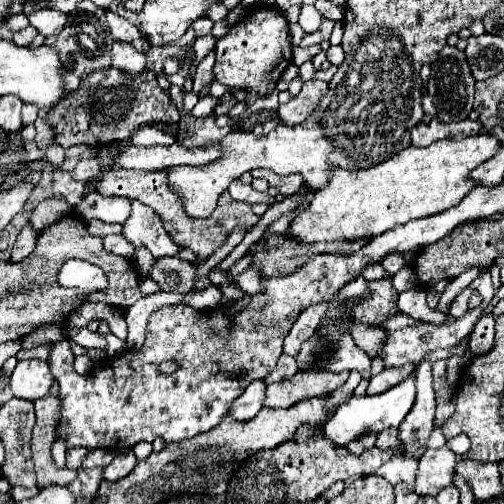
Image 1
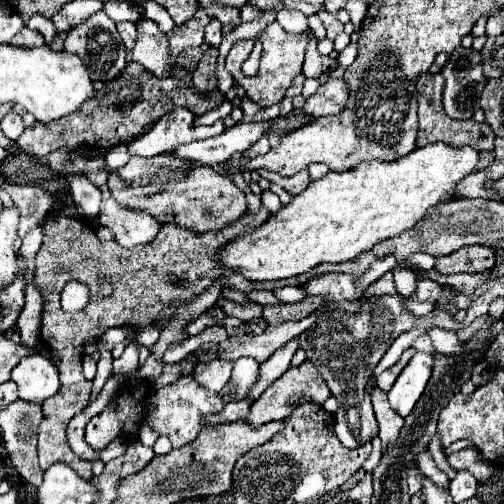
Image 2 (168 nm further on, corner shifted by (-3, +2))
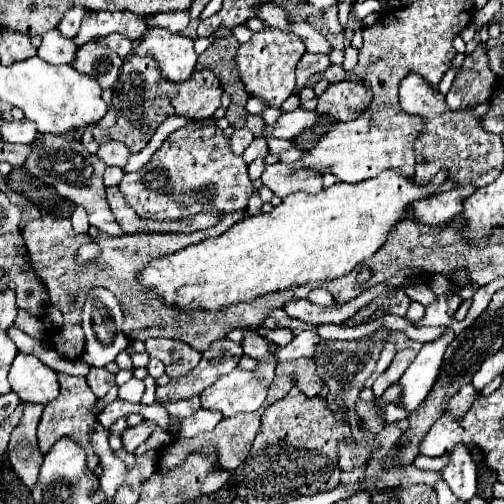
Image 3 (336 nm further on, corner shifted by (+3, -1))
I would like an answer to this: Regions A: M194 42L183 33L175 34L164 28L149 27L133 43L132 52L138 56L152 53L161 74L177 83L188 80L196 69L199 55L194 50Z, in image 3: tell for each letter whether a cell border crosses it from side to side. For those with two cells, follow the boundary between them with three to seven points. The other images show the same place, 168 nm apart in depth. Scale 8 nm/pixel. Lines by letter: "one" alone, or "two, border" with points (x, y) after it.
A: one

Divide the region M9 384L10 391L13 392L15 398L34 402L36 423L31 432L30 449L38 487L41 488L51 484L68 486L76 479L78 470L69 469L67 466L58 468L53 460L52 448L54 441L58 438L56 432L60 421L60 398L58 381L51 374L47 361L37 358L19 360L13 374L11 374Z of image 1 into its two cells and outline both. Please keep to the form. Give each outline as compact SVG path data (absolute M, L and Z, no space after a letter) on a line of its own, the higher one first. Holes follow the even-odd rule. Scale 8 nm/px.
M37 358L19 360L9 380L15 398L32 402L46 397L54 382L47 361Z
M55 380L47 396L34 402L36 423L31 435L31 452L38 487L51 484L68 486L76 479L78 470L67 466L58 468L52 456L58 423L60 421L59 385Z

